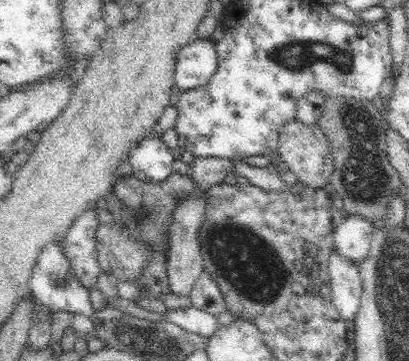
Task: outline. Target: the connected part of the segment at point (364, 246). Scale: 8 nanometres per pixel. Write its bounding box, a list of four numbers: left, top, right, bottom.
[333,214,374,264]

